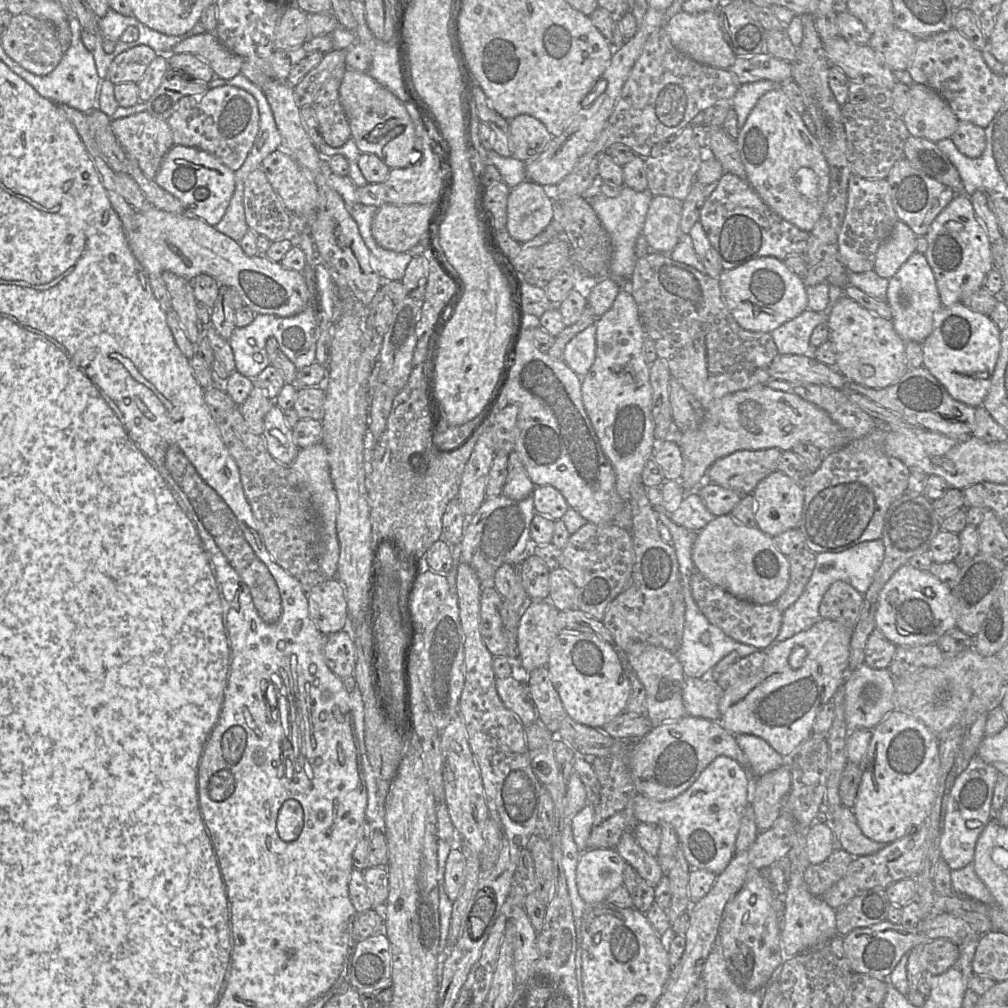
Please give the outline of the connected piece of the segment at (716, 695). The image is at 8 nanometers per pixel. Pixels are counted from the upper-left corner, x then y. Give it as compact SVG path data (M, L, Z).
M686 677L682 694L686 715L720 721L718 705L723 692L716 680Z

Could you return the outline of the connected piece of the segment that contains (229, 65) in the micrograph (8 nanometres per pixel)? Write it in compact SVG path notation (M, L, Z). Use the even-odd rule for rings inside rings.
M214 32L194 35L176 44L170 54L188 53L210 66L215 77L231 79L240 73L243 59L226 49Z

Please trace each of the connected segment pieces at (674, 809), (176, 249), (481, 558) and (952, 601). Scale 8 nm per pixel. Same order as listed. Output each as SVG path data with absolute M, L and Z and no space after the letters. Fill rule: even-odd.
M721 755L701 772L685 792L674 799L658 801L637 794L633 799L633 813L638 823L672 826L690 868L704 869L718 875L736 853L741 820L749 804L748 782L748 770L736 760Z
M155 207L138 212L138 228L127 234L129 248L145 270L161 310L172 310L169 292L162 281L163 272L192 280L200 274L214 278L221 286L234 289L256 314L291 317L309 305L309 291L301 272L284 268L265 255L247 256L239 244L193 214L174 214Z
M532 494L515 501L505 495L487 497L478 511L466 518L466 526L459 543L460 562L469 564L483 587L494 587L494 574L503 564L519 565L530 554L530 524L535 516Z
M909 563L905 564L894 572L879 594L875 626L896 646L936 644L948 630L956 627L956 599L952 589L929 571L916 569Z

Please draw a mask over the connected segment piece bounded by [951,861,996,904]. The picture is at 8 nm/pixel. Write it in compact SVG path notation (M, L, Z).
M973 861L964 868L951 870L951 882L955 894L984 904L996 904L987 886L975 873Z

